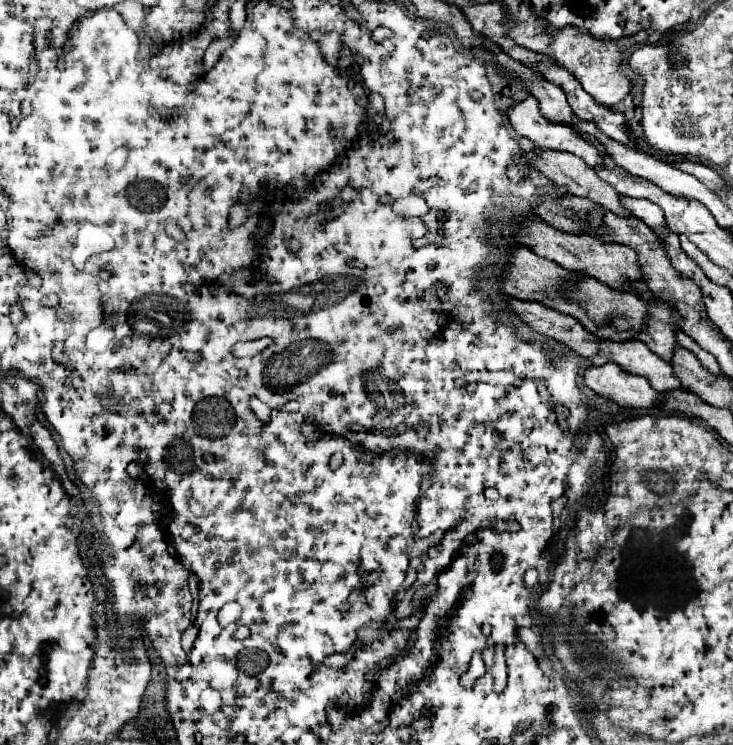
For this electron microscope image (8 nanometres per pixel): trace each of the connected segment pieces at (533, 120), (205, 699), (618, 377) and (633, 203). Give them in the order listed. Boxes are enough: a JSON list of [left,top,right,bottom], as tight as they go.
[[508,96,604,168],[198,686,223,716],[584,362,660,408],[622,198,666,230]]

